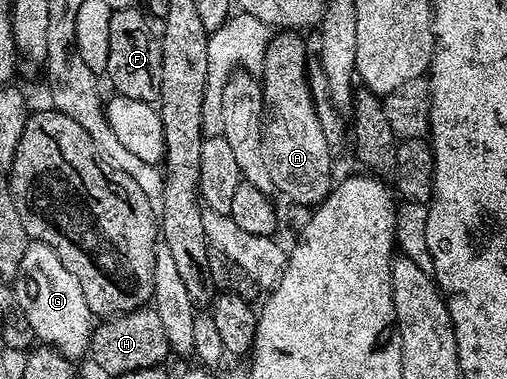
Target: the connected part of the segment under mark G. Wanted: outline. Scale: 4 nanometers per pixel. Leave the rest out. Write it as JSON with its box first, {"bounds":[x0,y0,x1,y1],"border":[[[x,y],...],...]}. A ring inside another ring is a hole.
{"bounds":[22,241,96,359],"border":[[[31,241],[27,245],[22,270],[34,285],[30,290],[30,303],[26,302],[24,309],[35,339],[58,350],[65,358],[85,359],[96,319],[88,308],[88,300],[84,300],[84,288],[80,288],[80,280],[76,280],[76,276],[72,276],[72,272],[64,268],[60,256],[56,256],[56,252],[52,252],[52,248],[48,248],[48,244],[43,242]]]}

